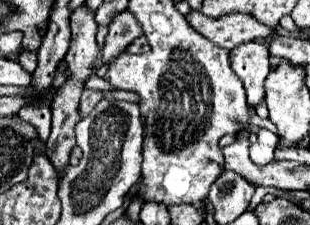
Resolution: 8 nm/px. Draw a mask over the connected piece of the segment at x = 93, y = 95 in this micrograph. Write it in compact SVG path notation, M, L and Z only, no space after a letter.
M85 89L83 95L81 95L81 101L79 101L79 113L81 113L81 117L85 117L101 99L103 99L103 93L101 91Z

